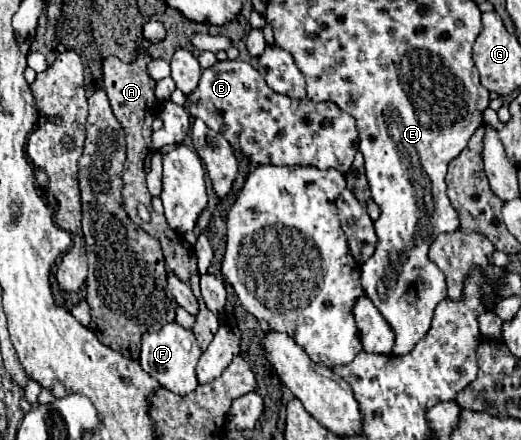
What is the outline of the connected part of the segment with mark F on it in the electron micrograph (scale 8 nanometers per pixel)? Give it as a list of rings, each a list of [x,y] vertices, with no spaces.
[[[177,322],[165,324],[159,332],[147,332],[141,340],[141,352],[139,352],[139,362],[141,368],[149,372],[163,388],[175,392],[175,394],[187,394],[189,390],[197,388],[197,376],[195,376],[195,366],[201,356],[201,348],[197,344],[195,334],[189,328],[183,328]]]

